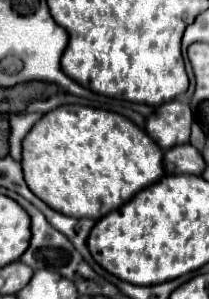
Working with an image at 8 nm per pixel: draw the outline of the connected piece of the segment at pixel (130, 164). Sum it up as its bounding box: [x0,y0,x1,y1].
[22,105,164,219]

